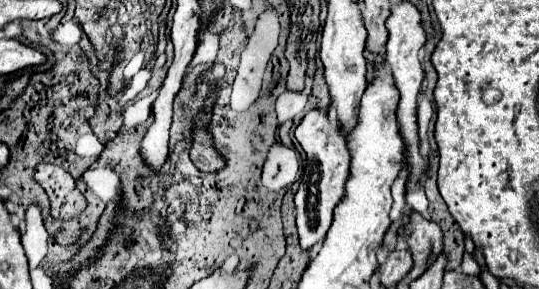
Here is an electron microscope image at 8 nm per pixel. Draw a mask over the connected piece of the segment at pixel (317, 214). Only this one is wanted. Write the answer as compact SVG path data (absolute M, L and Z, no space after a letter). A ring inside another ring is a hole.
M311 109L295 129L295 139L299 141L301 149L305 151L305 167L299 181L299 191L295 195L297 207L297 229L303 249L311 249L319 243L333 219L333 209L343 197L343 183L349 175L349 151L345 145L345 137L339 129L339 123L331 119L329 111Z

